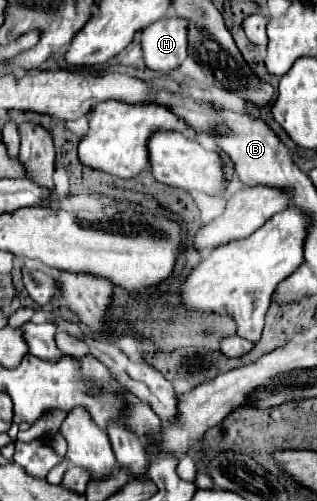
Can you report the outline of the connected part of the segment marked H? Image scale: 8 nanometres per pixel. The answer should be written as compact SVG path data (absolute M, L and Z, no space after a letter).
M161 18L141 32L145 64L153 70L171 72L187 58L187 22Z

